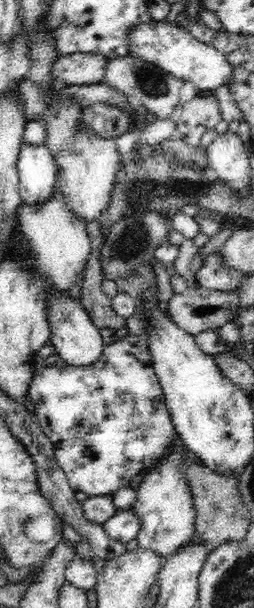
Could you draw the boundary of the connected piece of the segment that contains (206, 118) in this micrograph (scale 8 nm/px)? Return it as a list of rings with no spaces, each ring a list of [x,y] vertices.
[[[212,95],[196,96],[180,106],[177,112],[179,112],[179,116],[177,117],[175,125],[175,137],[182,139],[182,141],[190,147],[198,147],[200,141],[202,141],[202,135],[204,135],[208,129],[214,130],[218,123],[223,120],[219,102],[216,97],[212,97]]]

